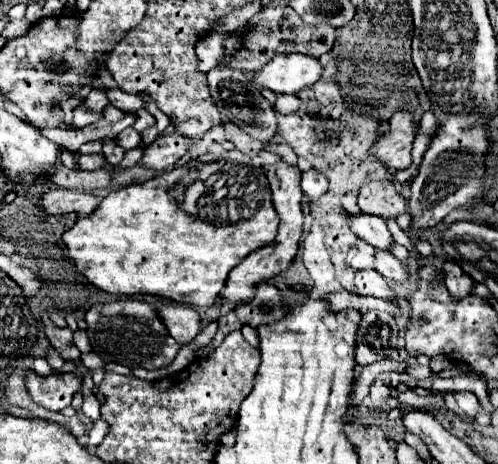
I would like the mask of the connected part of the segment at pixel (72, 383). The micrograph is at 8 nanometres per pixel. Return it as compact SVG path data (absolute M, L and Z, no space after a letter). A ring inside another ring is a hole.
M34 370L26 374L26 390L32 400L48 410L60 412L62 408L70 406L72 396L80 390L82 382L74 374L50 374L40 376Z

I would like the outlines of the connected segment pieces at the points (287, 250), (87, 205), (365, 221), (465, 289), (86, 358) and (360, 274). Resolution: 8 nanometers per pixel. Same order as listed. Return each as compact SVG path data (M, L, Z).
M284 160L276 162L274 166L264 166L262 168L266 172L266 178L270 182L272 188L272 202L274 208L280 216L280 228L278 234L274 238L272 244L248 254L248 258L244 258L228 276L228 286L224 286L224 290L220 292L222 298L222 312L220 316L226 316L228 312L236 310L240 304L250 304L254 298L254 288L260 282L266 282L282 272L286 272L290 268L290 264L294 262L294 256L298 252L298 244L300 244L300 234L302 234L302 208L300 208L300 200L302 200L302 190L300 190L300 176L302 172L298 170L298 166L290 166Z
M54 186L48 188L38 202L38 206L50 216L68 214L68 212L78 212L82 216L88 216L98 204L100 204L100 198L96 198L92 194L70 192L70 190L54 188Z
M364 212L358 216L350 214L348 226L358 238L372 244L374 248L388 250L392 244L392 236L390 236L390 230L386 226L386 220L380 216L372 216L372 214L364 214Z
M446 260L440 270L444 272L444 284L450 292L450 296L456 296L456 298L466 298L470 292L472 292L472 286L474 282L468 278L468 274L464 274L460 270L460 266L456 266L456 262L452 260Z
M94 352L82 354L80 360L84 362L84 366L86 366L88 370L102 370L102 368L104 368L104 360L102 360L98 354L94 354Z
M364 268L364 270L356 272L356 276L354 276L354 294L384 298L384 300L392 298L388 280L372 268Z

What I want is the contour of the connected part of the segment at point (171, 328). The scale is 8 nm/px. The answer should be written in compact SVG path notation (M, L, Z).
M170 304L162 306L158 310L160 320L168 326L168 332L176 342L190 344L194 336L200 332L200 316L194 308L182 306L182 304Z

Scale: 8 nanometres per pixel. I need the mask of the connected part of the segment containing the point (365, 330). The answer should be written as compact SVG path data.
M368 310L356 330L356 364L366 366L388 358L398 340L398 326L394 316L382 310Z

